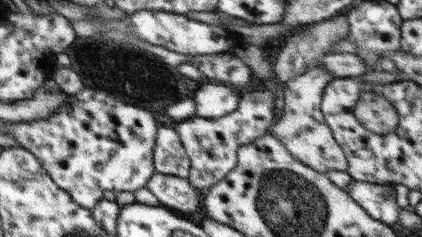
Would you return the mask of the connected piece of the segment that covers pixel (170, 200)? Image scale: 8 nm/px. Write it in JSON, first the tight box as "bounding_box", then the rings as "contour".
{"bounding_box":[145,172,202,216],"contour":[[[155,172],[145,187],[158,199],[162,206],[184,216],[200,216],[202,202],[196,187],[178,175]]]}

